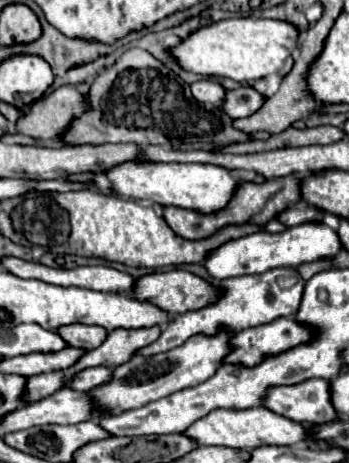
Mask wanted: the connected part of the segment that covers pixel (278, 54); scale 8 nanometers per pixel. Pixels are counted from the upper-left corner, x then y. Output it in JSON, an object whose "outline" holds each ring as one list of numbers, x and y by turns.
{"outline":[[239,17,239,19,223,19,219,23,207,25,197,33,189,35,181,45,177,45,173,55,187,71,197,75,217,75,229,77,235,81,259,81,271,73,283,69,285,59,289,59,297,47,299,29,287,21,275,19,253,19,253,17]]}

